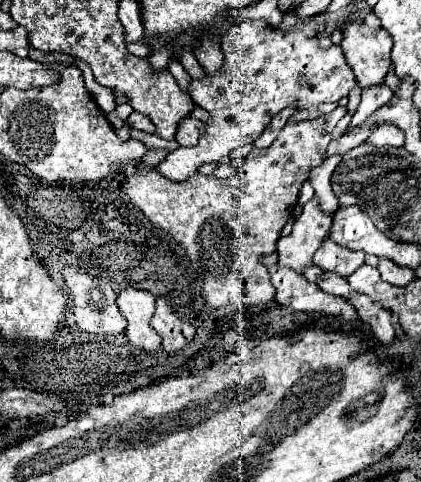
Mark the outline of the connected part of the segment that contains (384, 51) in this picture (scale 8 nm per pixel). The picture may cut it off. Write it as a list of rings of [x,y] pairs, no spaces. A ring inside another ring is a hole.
[[[346,24],[342,30],[342,50],[352,66],[356,80],[362,88],[380,86],[386,82],[386,74],[390,70],[390,50],[392,40],[382,30],[370,30],[364,24]]]

